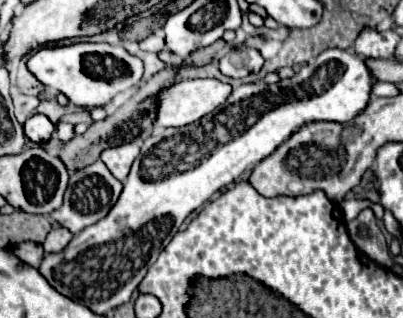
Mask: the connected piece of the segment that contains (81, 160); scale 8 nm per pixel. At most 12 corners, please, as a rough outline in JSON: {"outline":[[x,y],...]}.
{"outline":[[178,67],[162,69],[120,109],[62,147],[68,169],[104,149],[150,137],[162,89]]}

